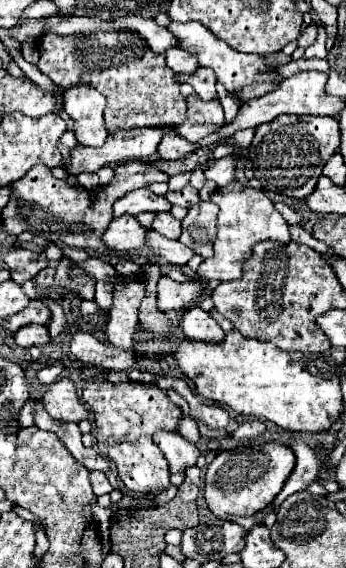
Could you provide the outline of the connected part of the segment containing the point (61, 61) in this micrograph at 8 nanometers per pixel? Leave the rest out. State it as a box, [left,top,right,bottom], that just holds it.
[37,30,185,132]

